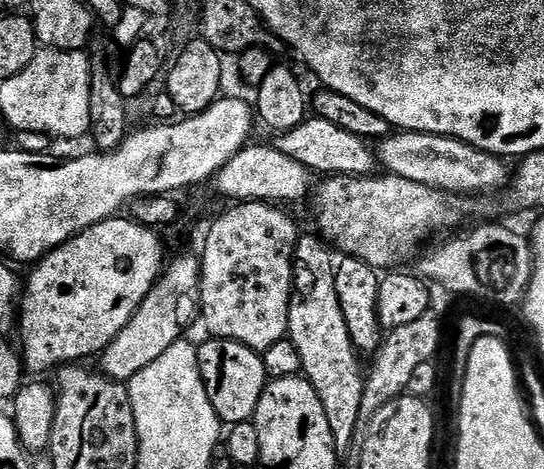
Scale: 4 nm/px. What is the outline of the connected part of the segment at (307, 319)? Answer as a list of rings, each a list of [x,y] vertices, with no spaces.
[[[304,234],[295,245],[295,258],[291,269],[291,300],[289,301],[289,325],[287,338],[297,345],[301,353],[302,374],[311,382],[317,397],[321,397],[321,406],[325,408],[325,417],[329,421],[329,433],[333,433],[336,452],[343,453],[351,447],[355,434],[361,426],[361,393],[365,378],[364,364],[359,364],[360,352],[349,337],[349,325],[345,325],[345,313],[341,313],[341,301],[337,297],[335,284],[336,260],[331,260],[328,244],[318,234]]]

